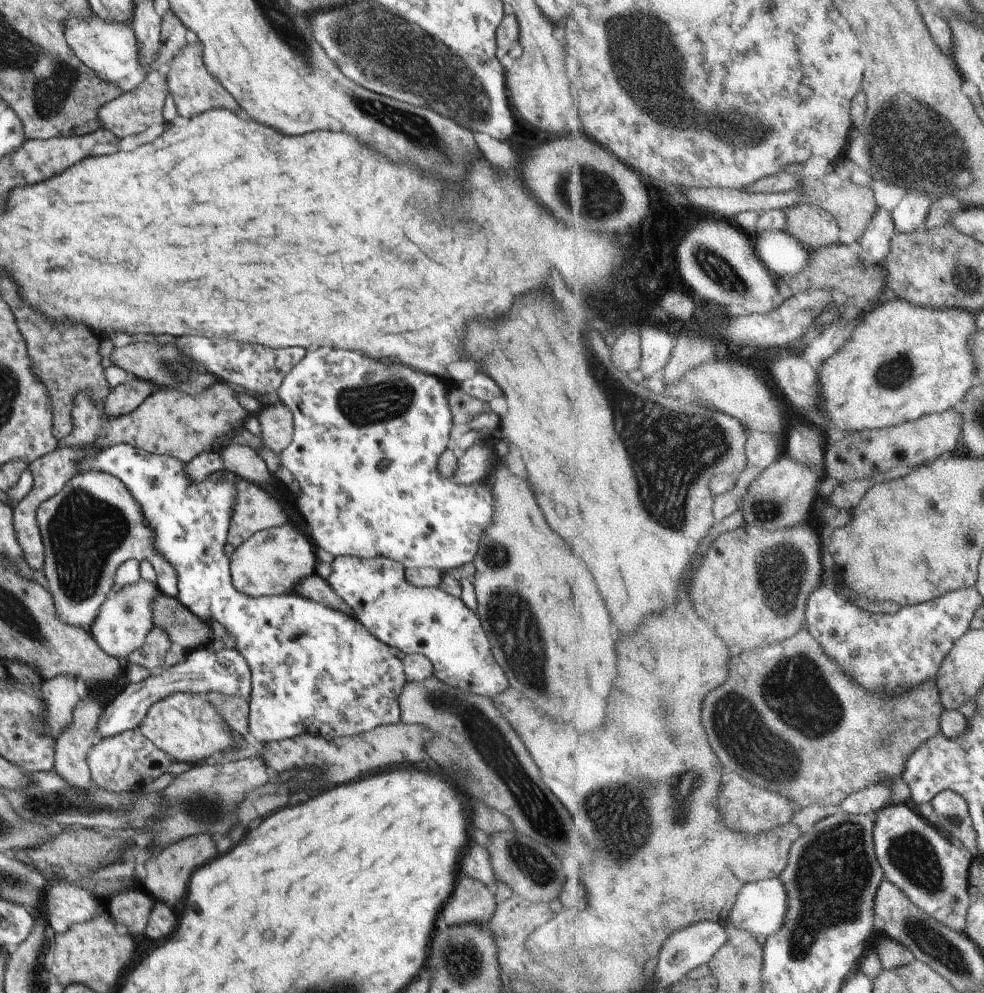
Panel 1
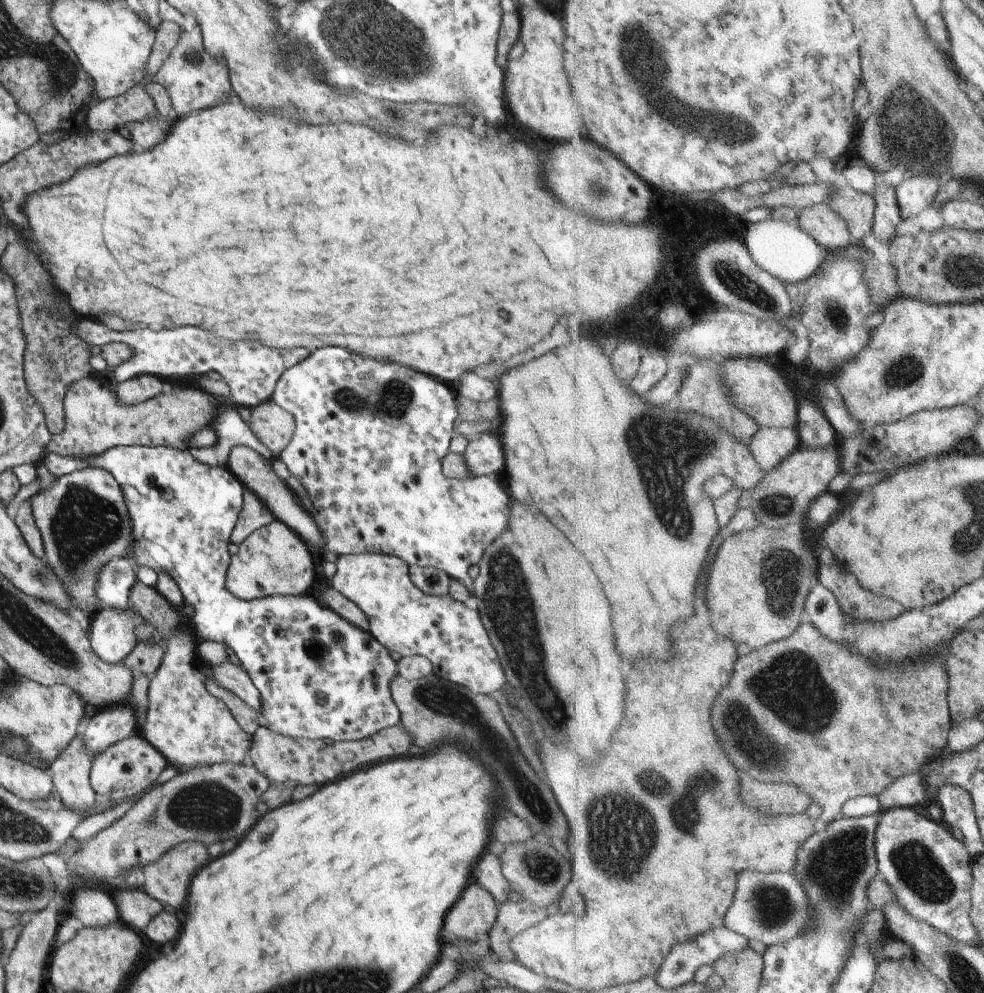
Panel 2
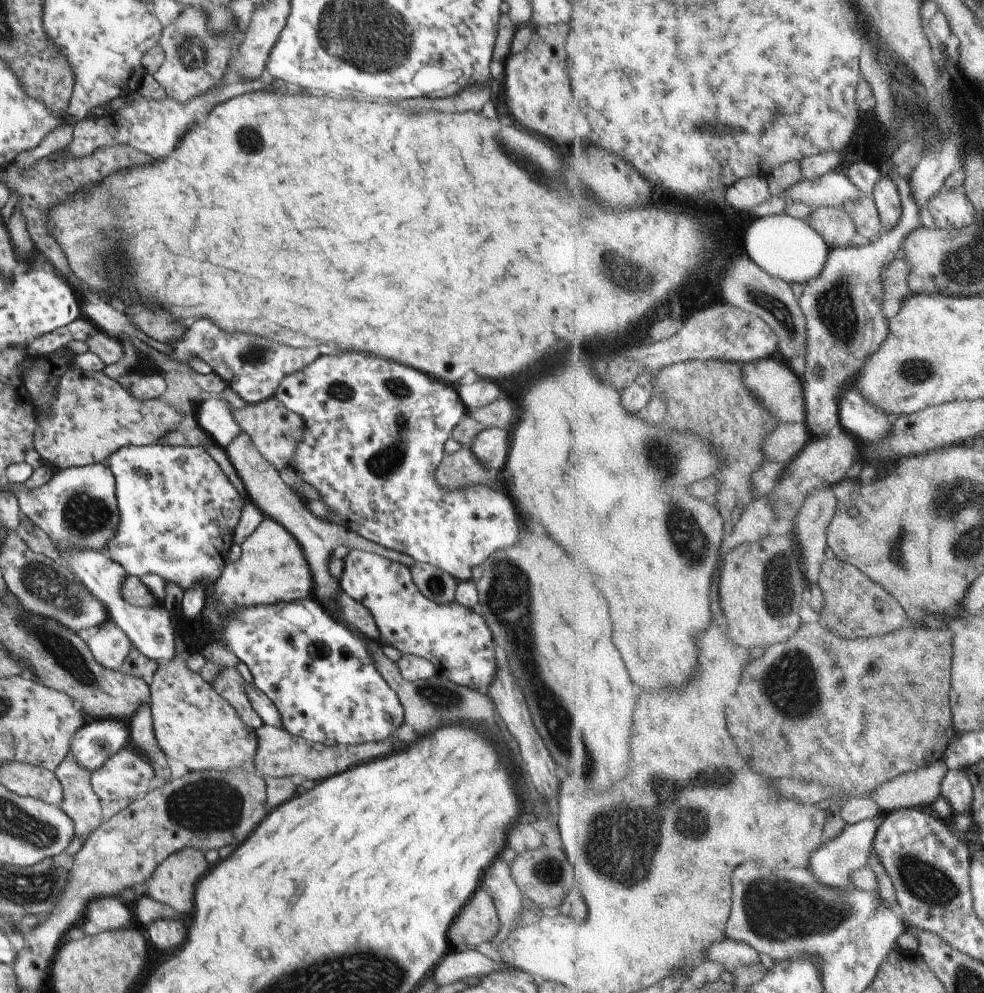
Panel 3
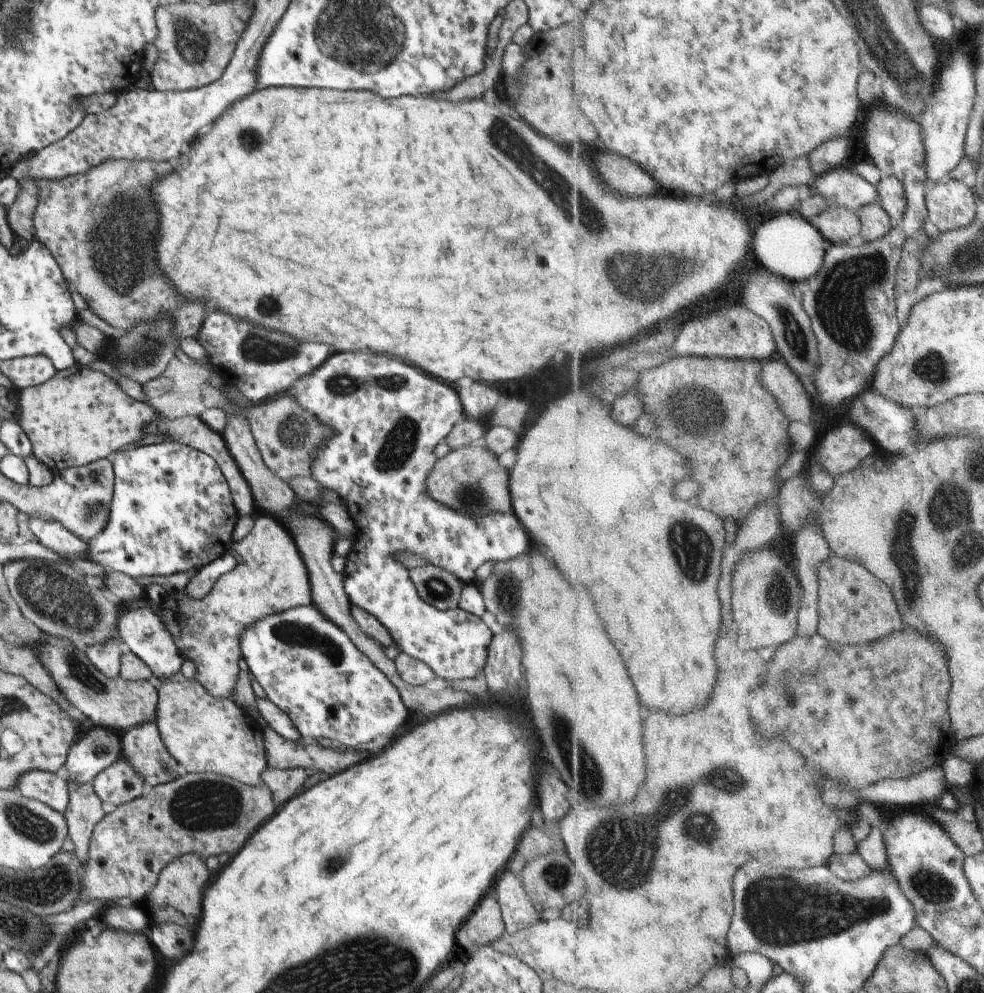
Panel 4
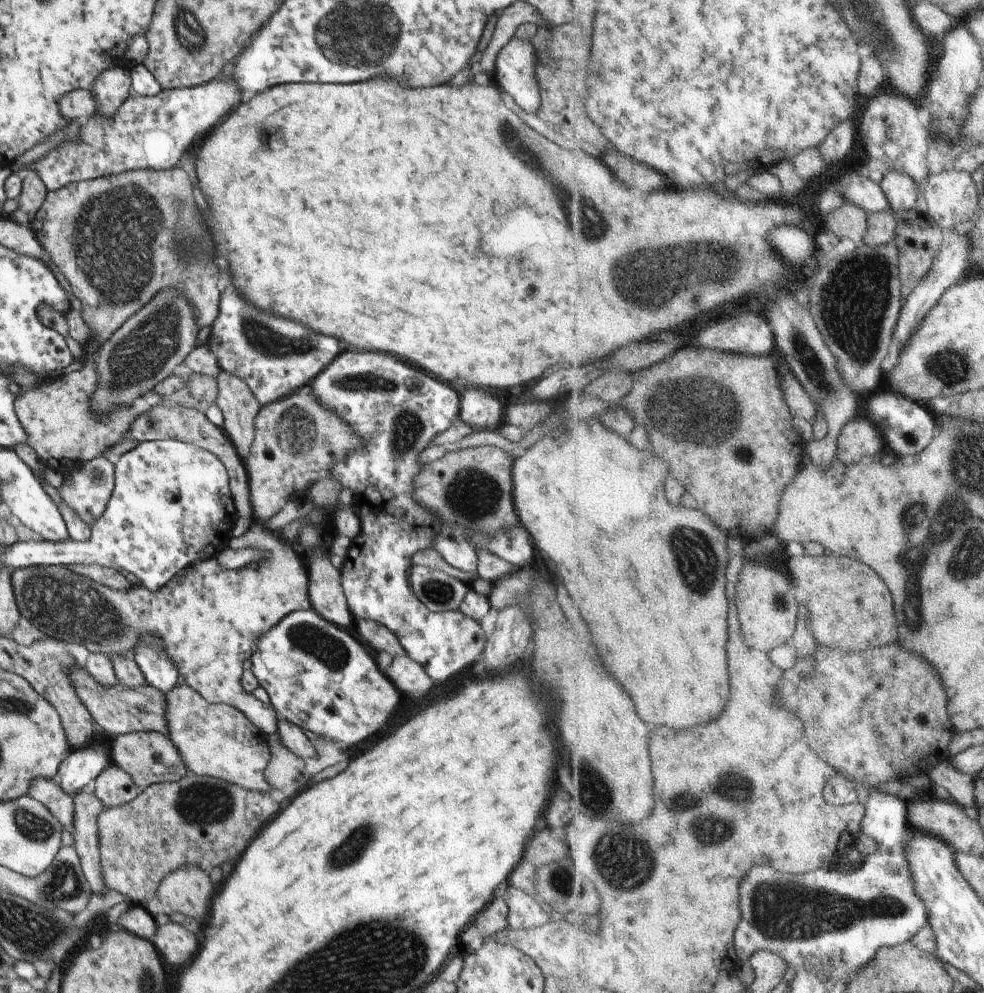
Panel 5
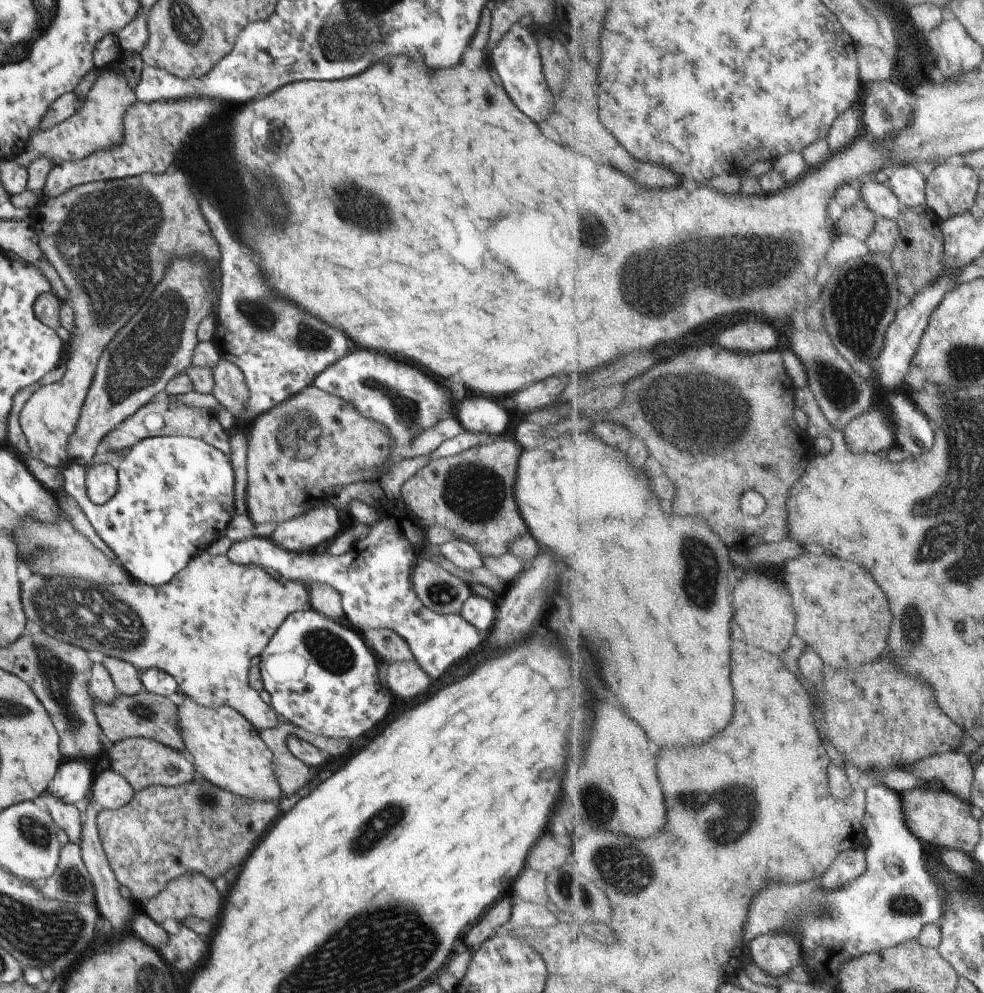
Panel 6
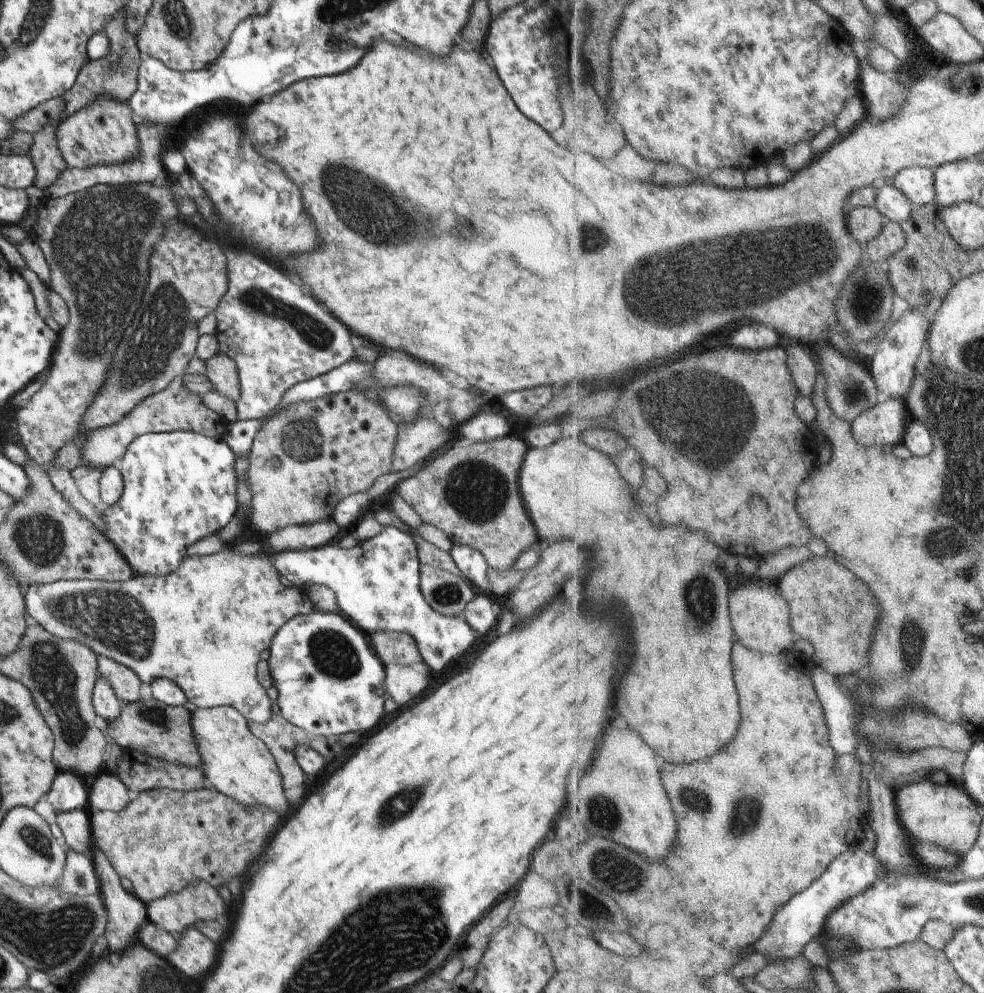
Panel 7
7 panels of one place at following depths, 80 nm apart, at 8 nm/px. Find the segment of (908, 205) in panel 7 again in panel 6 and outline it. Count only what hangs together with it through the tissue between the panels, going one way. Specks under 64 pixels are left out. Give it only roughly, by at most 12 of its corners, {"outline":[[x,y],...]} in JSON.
{"outline":[[869,178],[860,194],[877,217],[898,220],[905,207],[887,183]]}

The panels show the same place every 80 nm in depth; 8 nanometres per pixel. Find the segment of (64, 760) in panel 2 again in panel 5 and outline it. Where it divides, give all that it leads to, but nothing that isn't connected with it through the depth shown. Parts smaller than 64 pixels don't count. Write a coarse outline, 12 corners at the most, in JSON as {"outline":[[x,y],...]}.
{"outline":[[93,793],[72,796],[75,849],[91,892],[107,891],[100,877],[96,820],[102,802]]}

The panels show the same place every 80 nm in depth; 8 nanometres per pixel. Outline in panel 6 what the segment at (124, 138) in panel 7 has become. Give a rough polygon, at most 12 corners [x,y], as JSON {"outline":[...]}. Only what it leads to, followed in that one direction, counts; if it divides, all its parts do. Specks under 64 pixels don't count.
{"outline":[[117,60],[97,68],[83,106],[33,133],[13,158],[78,161],[122,143],[136,100]]}

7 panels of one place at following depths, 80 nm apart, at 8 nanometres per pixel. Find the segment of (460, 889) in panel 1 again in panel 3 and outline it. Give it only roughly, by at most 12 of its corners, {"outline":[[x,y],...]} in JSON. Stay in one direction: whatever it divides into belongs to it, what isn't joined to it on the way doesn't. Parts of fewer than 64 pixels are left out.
{"outline":[[477,888],[449,924],[450,946],[491,942],[497,909]]}

